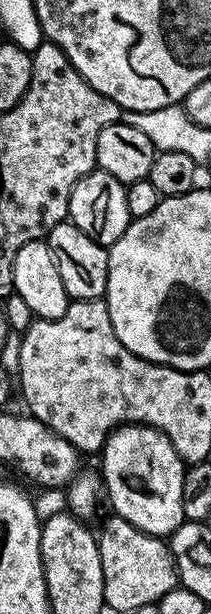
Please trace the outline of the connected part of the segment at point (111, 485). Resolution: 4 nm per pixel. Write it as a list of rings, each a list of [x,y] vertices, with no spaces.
[[[121,425],[119,429],[113,429],[106,442],[102,444],[100,458],[102,457],[102,469],[100,476],[104,486],[105,496],[110,496],[110,505],[113,516],[120,519],[128,519],[132,527],[136,527],[141,533],[147,533],[153,537],[169,538],[171,533],[180,527],[186,520],[184,515],[184,475],[187,464],[180,459],[176,447],[158,429],[150,425]]]

